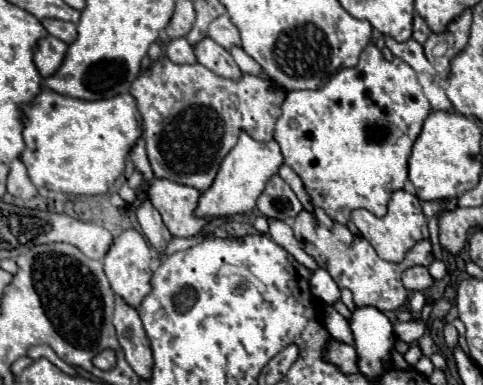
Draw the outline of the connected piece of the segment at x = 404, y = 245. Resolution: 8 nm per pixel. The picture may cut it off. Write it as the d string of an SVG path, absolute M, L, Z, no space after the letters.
M396 190L388 204L388 214L384 218L378 218L370 214L368 210L352 210L352 222L358 228L358 232L372 244L372 248L378 252L382 260L388 262L402 262L406 252L418 242L428 238L428 224L422 214L420 200L416 200L414 194L408 194L404 190Z

